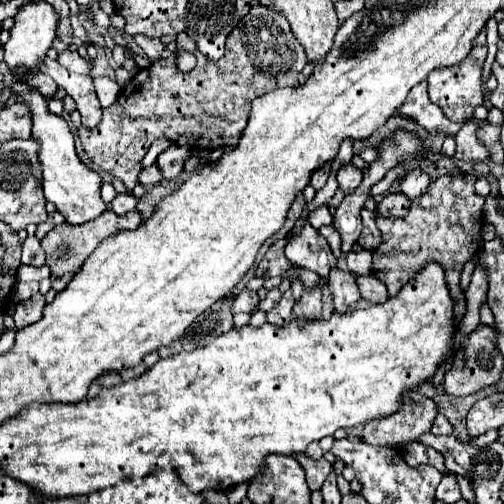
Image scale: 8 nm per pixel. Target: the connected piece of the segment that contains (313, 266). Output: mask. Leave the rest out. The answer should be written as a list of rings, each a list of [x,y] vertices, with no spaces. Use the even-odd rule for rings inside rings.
[[[304,222],[304,226],[300,228],[300,234],[288,236],[286,256],[296,266],[312,270],[322,278],[328,278],[330,268],[336,266],[336,258],[326,238],[308,222]]]

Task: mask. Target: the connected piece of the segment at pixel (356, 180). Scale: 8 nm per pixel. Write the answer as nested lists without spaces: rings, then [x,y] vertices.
[[[348,164],[338,174],[338,188],[344,190],[344,194],[352,194],[352,190],[356,190],[358,184],[362,182],[362,176],[364,176],[362,170],[358,170],[354,164]]]

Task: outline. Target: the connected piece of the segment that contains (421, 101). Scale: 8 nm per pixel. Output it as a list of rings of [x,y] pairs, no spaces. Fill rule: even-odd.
[[[420,82],[418,86],[414,86],[408,94],[408,98],[404,100],[404,104],[400,106],[400,114],[410,116],[414,120],[418,120],[424,128],[428,128],[430,132],[434,130],[442,130],[446,136],[454,134],[454,128],[460,128],[462,124],[452,124],[442,110],[428,98],[428,82]]]

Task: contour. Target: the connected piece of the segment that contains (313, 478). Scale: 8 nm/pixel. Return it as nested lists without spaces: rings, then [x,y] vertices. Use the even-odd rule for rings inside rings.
[[[298,454],[296,456],[300,466],[304,468],[306,472],[306,482],[310,486],[310,490],[320,490],[322,482],[326,480],[326,476],[332,472],[332,464],[326,460],[326,458],[320,458],[320,460],[314,460],[306,454]]]

